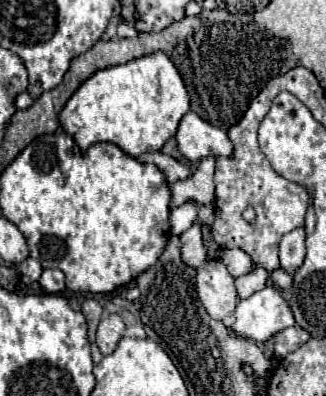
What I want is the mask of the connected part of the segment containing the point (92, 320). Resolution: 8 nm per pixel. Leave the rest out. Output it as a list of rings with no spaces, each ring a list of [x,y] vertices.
[[[87,299],[87,301],[83,303],[83,307],[81,307],[81,313],[83,313],[85,319],[87,319],[89,341],[93,343],[93,341],[95,341],[95,329],[97,329],[97,323],[99,323],[99,319],[101,319],[101,315],[103,315],[103,307],[101,307],[97,301]]]

